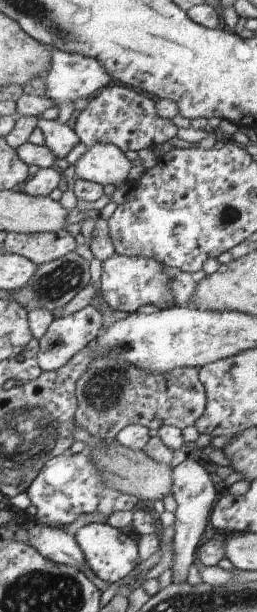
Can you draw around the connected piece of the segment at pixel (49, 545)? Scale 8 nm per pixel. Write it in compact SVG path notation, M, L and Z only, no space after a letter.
M37 522L27 526L28 545L36 548L44 558L52 560L56 564L64 564L81 570L86 566L86 560L76 540L64 529L42 526Z

